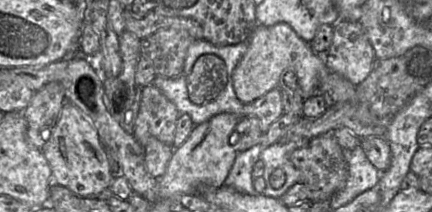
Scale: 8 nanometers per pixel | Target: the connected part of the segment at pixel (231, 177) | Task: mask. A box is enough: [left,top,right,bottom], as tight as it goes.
[224,147,259,195]

